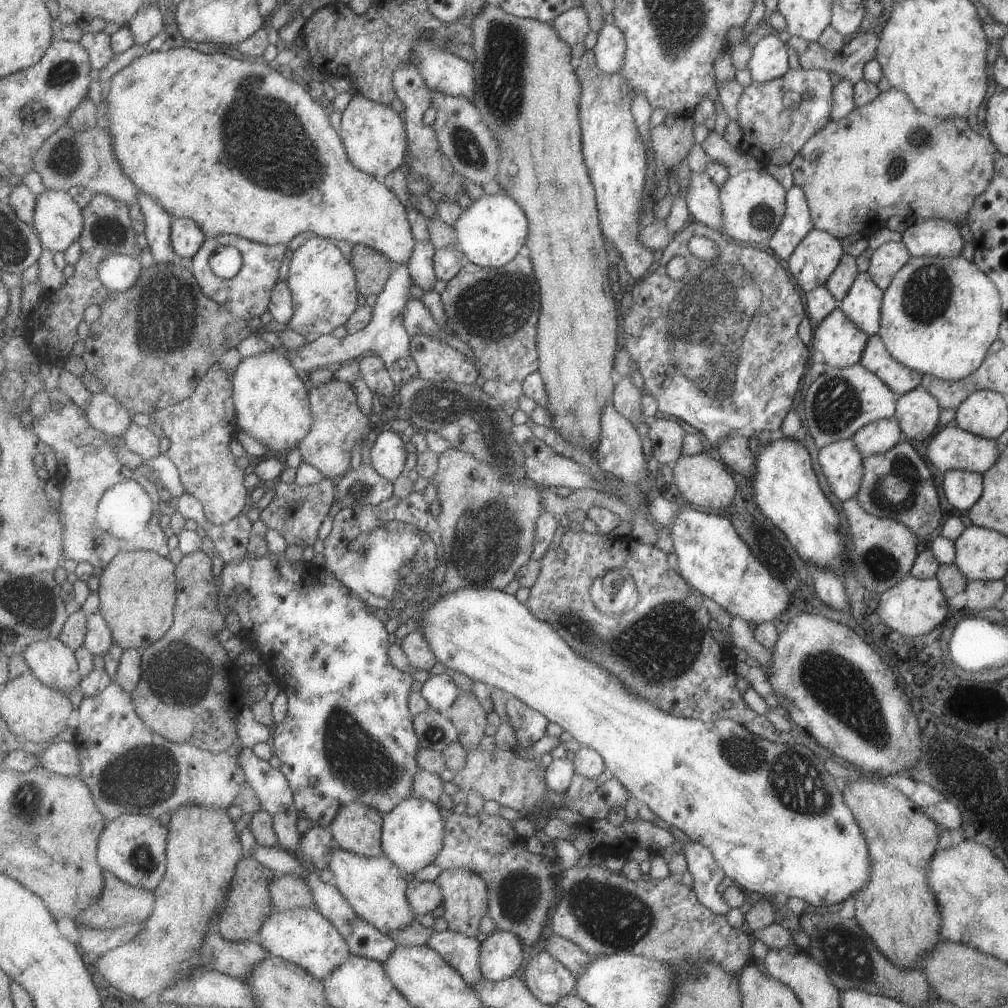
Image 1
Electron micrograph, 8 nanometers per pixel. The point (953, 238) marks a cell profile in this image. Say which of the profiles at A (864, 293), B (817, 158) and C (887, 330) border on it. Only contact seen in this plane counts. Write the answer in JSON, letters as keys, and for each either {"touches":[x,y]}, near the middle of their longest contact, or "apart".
{"A":"apart","B":{"touches":[939,218]},"C":{"touches":[934,256]}}

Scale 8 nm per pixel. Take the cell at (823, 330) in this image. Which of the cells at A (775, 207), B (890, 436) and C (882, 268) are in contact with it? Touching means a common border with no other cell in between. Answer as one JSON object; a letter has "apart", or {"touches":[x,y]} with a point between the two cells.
{"A":"apart","B":"apart","C":"apart"}

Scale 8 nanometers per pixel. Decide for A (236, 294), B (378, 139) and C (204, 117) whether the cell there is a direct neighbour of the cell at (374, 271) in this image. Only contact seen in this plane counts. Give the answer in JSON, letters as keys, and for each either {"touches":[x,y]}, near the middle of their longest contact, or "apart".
{"A":"apart","B":"apart","C":{"touches":[378,251]}}

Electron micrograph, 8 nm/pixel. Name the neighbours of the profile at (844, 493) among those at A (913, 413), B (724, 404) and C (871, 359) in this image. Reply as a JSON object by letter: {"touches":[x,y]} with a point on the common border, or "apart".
{"A":"apart","B":"apart","C":"apart"}

